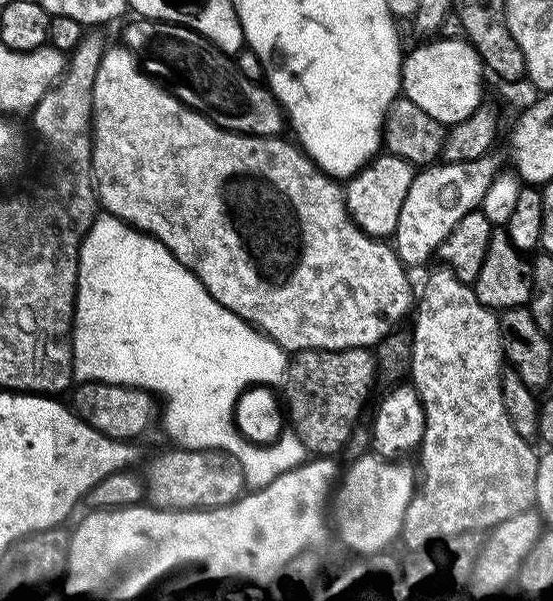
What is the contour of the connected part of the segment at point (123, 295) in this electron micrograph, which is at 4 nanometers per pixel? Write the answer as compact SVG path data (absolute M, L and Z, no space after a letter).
M103 213L96 218L79 250L79 284L75 286L73 367L76 372L83 371L84 380L120 383L122 387L150 391L161 400L161 423L163 419L168 437L175 442L172 444L188 451L228 451L243 466L244 480L258 489L300 466L305 452L294 433L286 433L276 443L258 447L237 428L233 418L236 403L248 389L258 388L261 385L258 383L282 384L288 362L288 352L221 306L198 277L169 253L165 244L112 215Z

